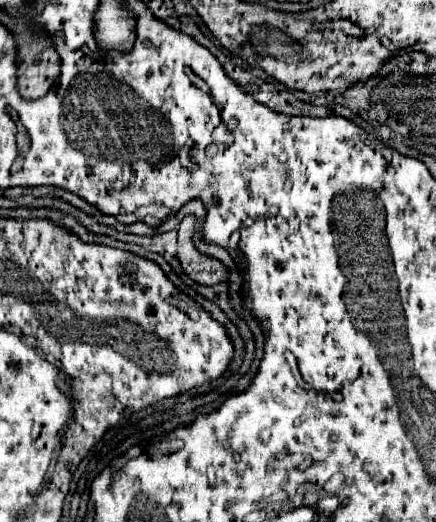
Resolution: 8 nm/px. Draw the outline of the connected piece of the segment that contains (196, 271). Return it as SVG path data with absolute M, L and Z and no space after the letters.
M187 215L179 225L179 237L177 237L177 259L181 263L181 269L185 275L189 275L199 285L215 285L225 281L227 269L205 255L201 255L193 245L193 233L195 233L195 219Z

